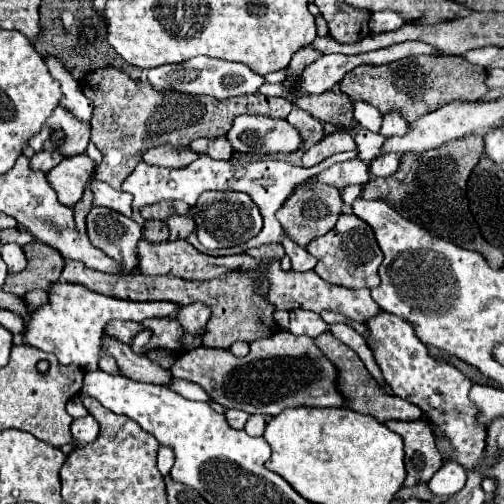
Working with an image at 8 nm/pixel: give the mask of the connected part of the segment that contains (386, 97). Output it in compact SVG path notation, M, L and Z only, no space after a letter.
M419 55L399 59L387 65L359 65L355 71L349 71L339 89L359 101L365 101L377 107L381 113L399 109L411 123L423 117L429 111L435 111L455 99L477 101L483 99L489 87L485 85L487 71L479 65L467 63L463 57L447 57L447 55Z

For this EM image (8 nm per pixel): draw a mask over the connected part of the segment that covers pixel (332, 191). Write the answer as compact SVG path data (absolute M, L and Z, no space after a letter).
M303 183L293 189L293 193L287 197L287 201L277 211L277 219L281 221L285 233L301 247L307 247L307 243L327 231L331 231L341 215L343 199L341 191L337 187L331 187L327 183Z

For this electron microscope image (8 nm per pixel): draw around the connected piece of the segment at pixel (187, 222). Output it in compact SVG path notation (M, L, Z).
M171 215L171 219L167 219L169 225L169 239L185 239L191 231L195 231L195 221L189 215Z

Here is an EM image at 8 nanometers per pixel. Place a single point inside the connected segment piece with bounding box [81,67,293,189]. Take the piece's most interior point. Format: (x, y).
(129, 117)

